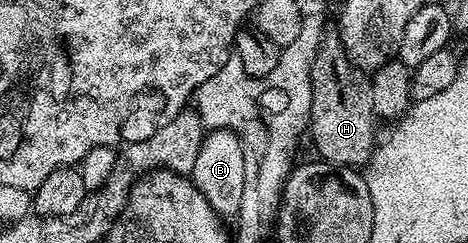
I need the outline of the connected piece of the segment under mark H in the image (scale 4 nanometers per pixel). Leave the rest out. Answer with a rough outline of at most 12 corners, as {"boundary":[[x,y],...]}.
{"boundary":[[326,34],[307,124],[324,162],[357,169],[379,120],[370,76]]}

